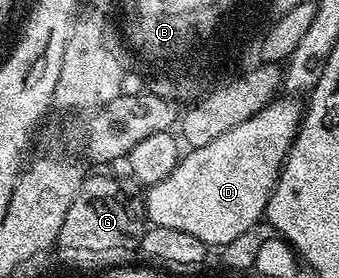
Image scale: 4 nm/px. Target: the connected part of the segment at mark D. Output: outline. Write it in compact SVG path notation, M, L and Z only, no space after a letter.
M275 98L267 108L248 118L248 122L232 126L232 130L228 130L228 134L220 134L220 138L212 138L208 146L190 148L187 156L185 153L179 159L168 178L145 189L147 221L155 228L168 226L170 230L184 230L184 234L192 234L192 238L200 238L200 242L208 246L225 246L240 238L244 230L255 227L259 223L257 220L261 221L265 217L278 175L282 173L282 164L298 137L303 115L304 104L301 99Z

